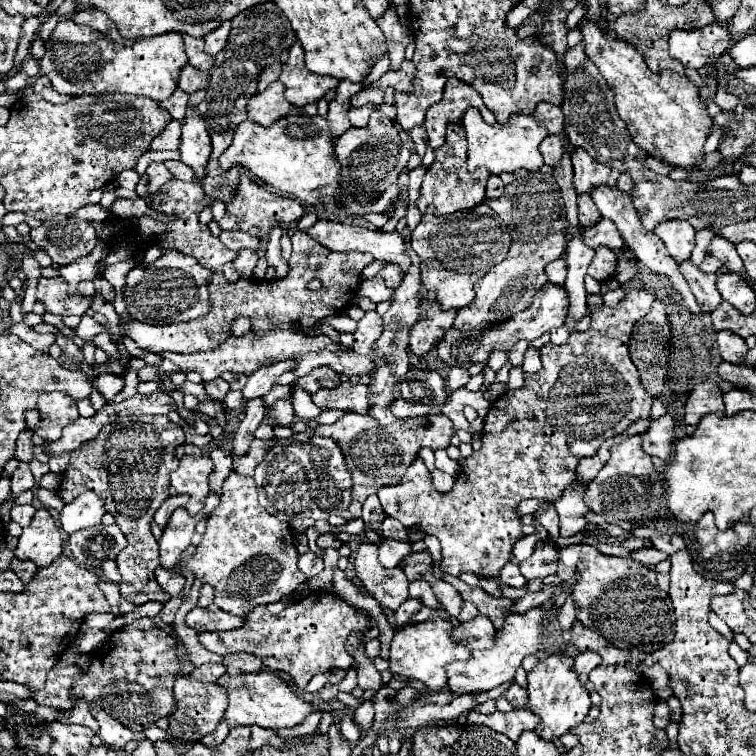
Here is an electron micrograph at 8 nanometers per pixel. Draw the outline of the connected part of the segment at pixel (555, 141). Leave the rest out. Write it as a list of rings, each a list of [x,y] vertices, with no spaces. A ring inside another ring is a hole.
[[[549,135],[549,137],[541,143],[543,159],[545,159],[545,163],[551,165],[551,167],[555,167],[555,165],[561,161],[561,157],[563,157],[565,151],[567,151],[567,153],[573,151],[573,145],[565,139],[565,135]]]

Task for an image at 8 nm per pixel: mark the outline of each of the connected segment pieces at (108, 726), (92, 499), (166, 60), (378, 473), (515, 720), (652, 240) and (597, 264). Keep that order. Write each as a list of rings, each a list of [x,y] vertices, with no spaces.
[[[89,703],[89,711],[97,719],[97,723],[99,723],[99,733],[97,735],[103,739],[105,745],[121,749],[121,747],[125,747],[133,739],[133,733],[127,727],[123,727],[117,719],[113,719],[111,715],[107,715],[95,703]]]
[[[87,491],[85,495],[77,497],[73,503],[67,503],[63,507],[59,521],[61,521],[63,531],[71,535],[75,531],[99,525],[103,515],[105,515],[105,507],[101,503],[101,497]]]
[[[73,19],[57,23],[57,37],[45,41],[45,55],[39,61],[41,71],[49,77],[57,93],[67,95],[101,95],[127,93],[145,95],[161,103],[177,89],[177,71],[187,63],[181,33],[165,33],[139,39],[133,45],[117,45],[99,31],[77,25]]]
[[[347,413],[333,425],[321,425],[317,429],[307,429],[305,433],[295,435],[291,441],[305,441],[313,435],[333,437],[337,443],[341,443],[341,449],[345,451],[345,461],[349,471],[353,471],[353,503],[349,511],[353,517],[361,517],[361,505],[363,501],[377,491],[377,487],[399,483],[401,475],[405,475],[409,463],[417,457],[421,447],[431,449],[445,449],[451,443],[451,435],[455,433],[451,421],[445,415],[425,415],[417,419],[405,419],[387,427],[381,427],[373,417],[369,415],[357,415]]]
[[[513,709],[507,713],[493,713],[493,715],[483,715],[479,711],[469,711],[467,715],[467,723],[475,725],[487,725],[497,733],[507,735],[511,741],[517,741],[517,735],[521,735],[521,731],[537,727],[537,715],[533,715],[533,711],[529,709]]]
[[[597,187],[597,191],[591,191],[591,197],[593,197],[595,205],[599,207],[601,215],[603,215],[605,219],[611,219],[611,221],[615,223],[615,227],[621,231],[621,237],[623,237],[623,241],[625,241],[625,247],[629,247],[629,249],[637,255],[637,259],[639,259],[641,263],[645,263],[653,273],[665,275],[665,277],[673,283],[673,289],[683,297],[683,303],[691,309],[691,313],[693,313],[693,315],[699,315],[699,313],[701,313],[701,307],[699,307],[697,299],[693,297],[693,293],[691,293],[687,281],[685,281],[683,275],[679,273],[677,263],[675,263],[675,261],[671,259],[671,255],[665,251],[665,245],[661,243],[661,239],[657,239],[657,235],[655,235],[653,231],[643,229],[643,225],[641,225],[641,221],[639,221],[639,215],[637,215],[637,211],[635,211],[635,207],[633,207],[633,203],[631,203],[631,197],[625,195],[625,193],[619,191],[619,189],[611,189],[611,187]]]
[[[599,247],[593,261],[591,261],[591,265],[589,265],[589,275],[593,279],[597,279],[599,283],[603,283],[603,281],[613,277],[615,263],[617,263],[617,255],[607,247]]]

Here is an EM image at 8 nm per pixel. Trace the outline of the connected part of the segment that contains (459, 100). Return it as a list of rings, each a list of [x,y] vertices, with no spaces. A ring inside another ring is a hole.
[[[449,79],[445,85],[443,99],[427,109],[427,117],[423,123],[423,127],[427,129],[427,135],[429,135],[429,145],[433,149],[437,149],[445,143],[445,125],[459,121],[469,107],[479,109],[487,125],[495,123],[493,113],[485,105],[481,109],[481,95],[473,87],[469,87],[467,83],[463,83],[459,79]]]

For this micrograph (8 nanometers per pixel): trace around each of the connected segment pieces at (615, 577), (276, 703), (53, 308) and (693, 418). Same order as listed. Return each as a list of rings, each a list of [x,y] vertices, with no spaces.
[[[585,543],[561,547],[557,577],[573,587],[577,619],[585,627],[609,639],[615,647],[649,653],[661,649],[673,637],[675,609],[669,595],[659,589],[655,571],[633,561],[631,557],[609,557],[599,553],[597,547]]]
[[[265,669],[257,671],[257,673],[243,673],[243,675],[223,675],[217,681],[221,687],[227,689],[229,693],[229,707],[225,711],[225,719],[229,723],[229,727],[237,727],[237,725],[259,725],[263,729],[293,729],[297,725],[301,725],[305,721],[305,717],[313,715],[313,713],[323,713],[321,707],[307,703],[305,697],[301,697],[301,693],[295,687],[289,687],[281,677],[277,677],[275,673],[269,673]]]
[[[63,277],[55,279],[39,279],[37,287],[37,301],[47,307],[47,311],[57,315],[69,315],[69,313],[85,313],[91,305],[91,299],[81,297],[79,293],[69,295],[67,283]]]
[[[697,383],[687,399],[685,405],[685,429],[687,433],[693,433],[701,421],[701,417],[715,413],[717,417],[725,415],[723,407],[723,391],[717,383]]]

